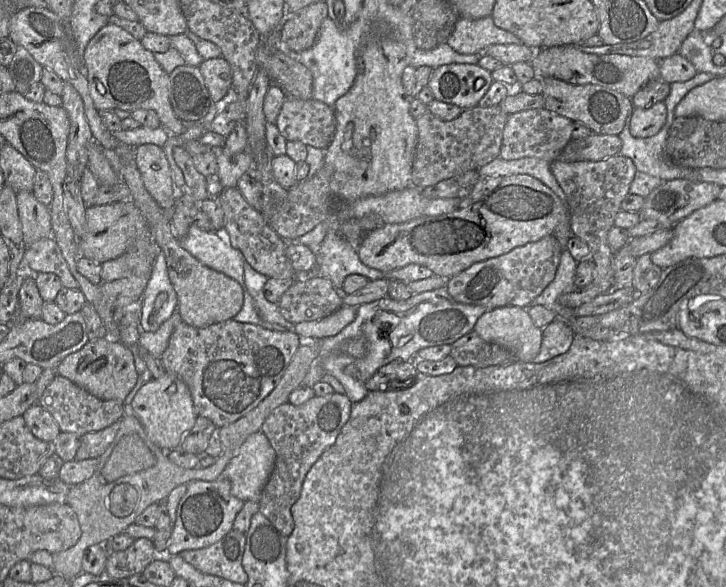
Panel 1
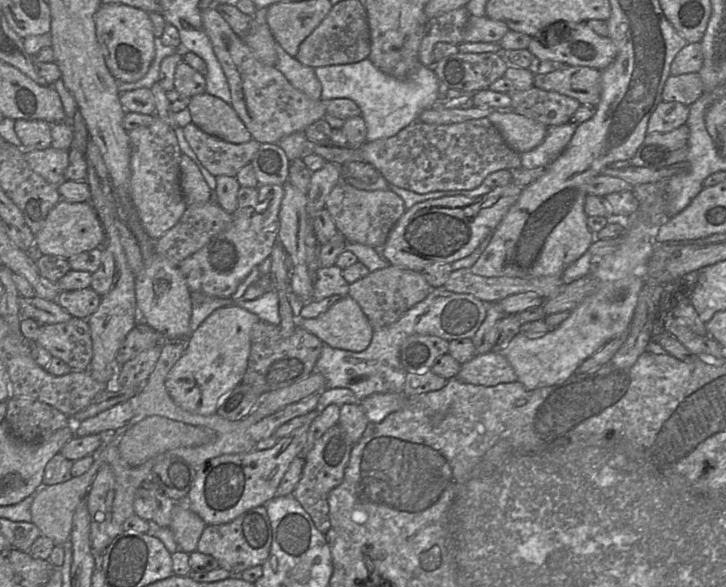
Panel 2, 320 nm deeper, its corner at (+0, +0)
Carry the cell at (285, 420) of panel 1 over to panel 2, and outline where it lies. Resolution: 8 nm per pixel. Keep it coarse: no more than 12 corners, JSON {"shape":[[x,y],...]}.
{"shape":[[339,424],[306,454],[291,494],[323,534],[353,444]]}

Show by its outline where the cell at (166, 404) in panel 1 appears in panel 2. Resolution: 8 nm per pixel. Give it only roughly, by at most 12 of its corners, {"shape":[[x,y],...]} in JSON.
{"shape":[[236,305],[190,334],[165,386],[208,416],[242,383],[260,318]]}

